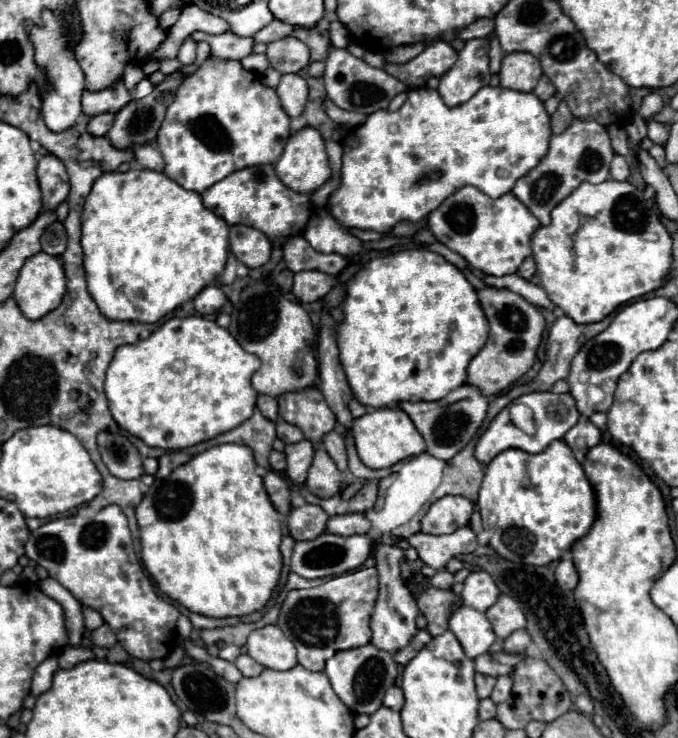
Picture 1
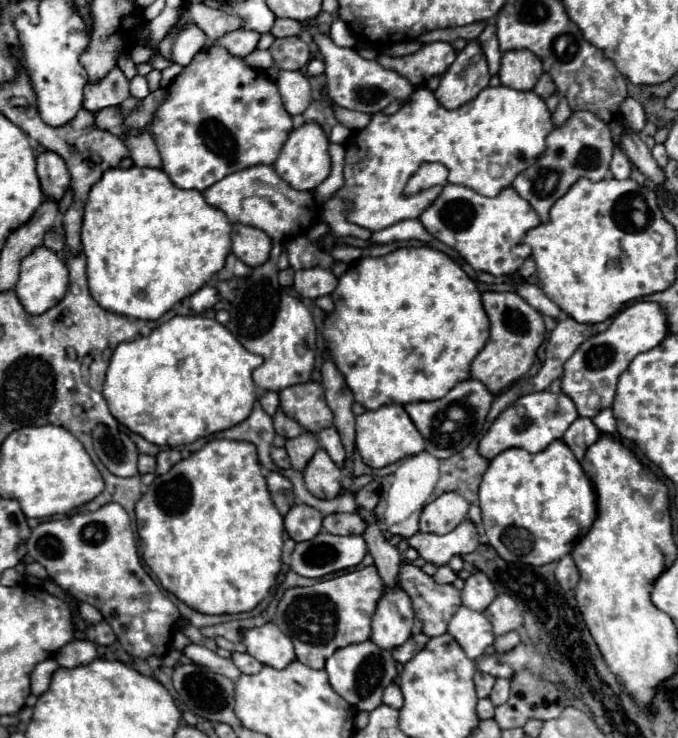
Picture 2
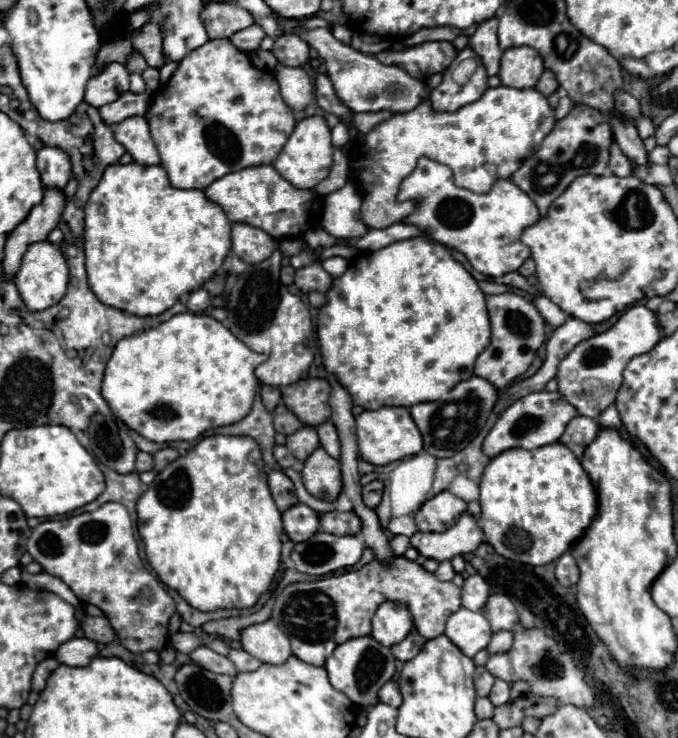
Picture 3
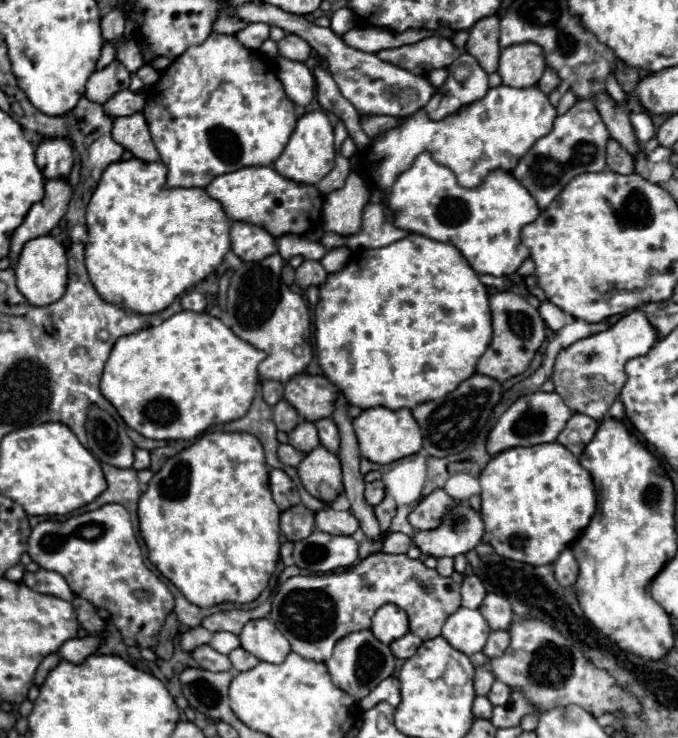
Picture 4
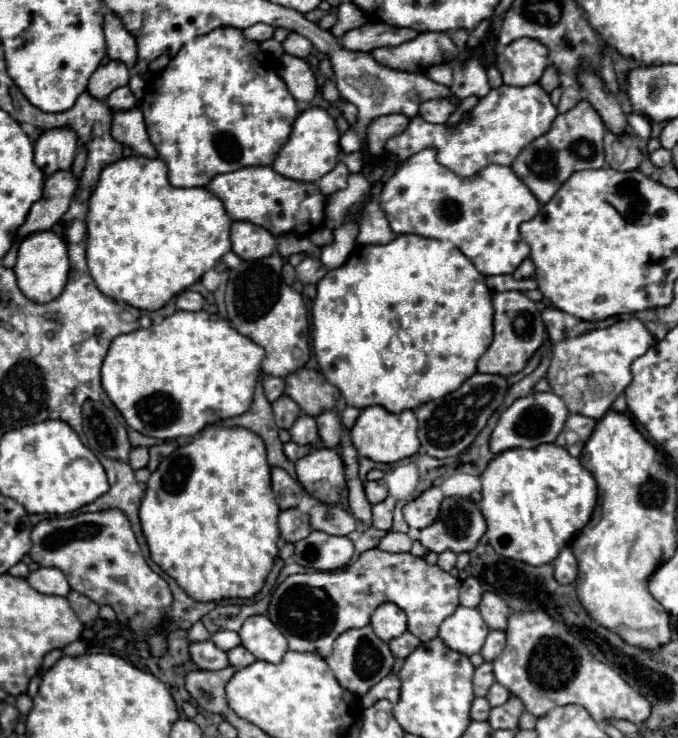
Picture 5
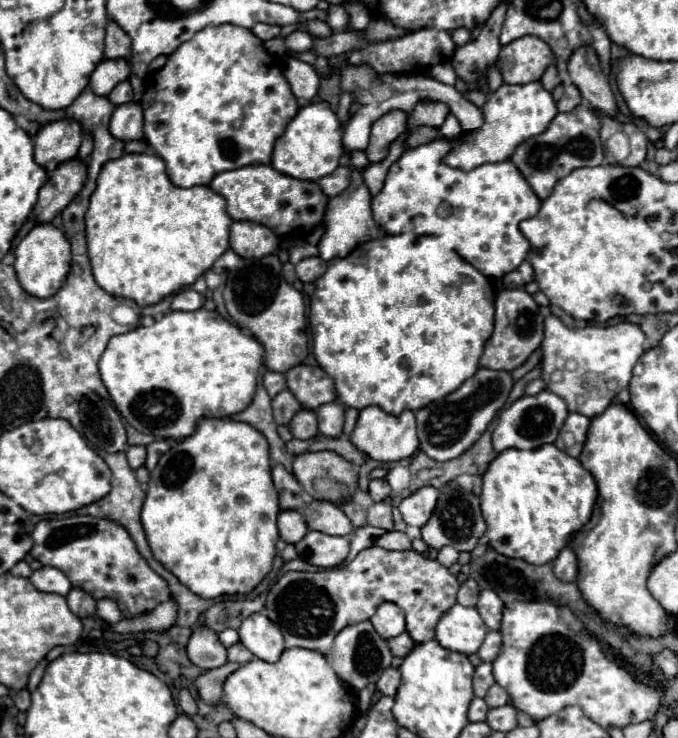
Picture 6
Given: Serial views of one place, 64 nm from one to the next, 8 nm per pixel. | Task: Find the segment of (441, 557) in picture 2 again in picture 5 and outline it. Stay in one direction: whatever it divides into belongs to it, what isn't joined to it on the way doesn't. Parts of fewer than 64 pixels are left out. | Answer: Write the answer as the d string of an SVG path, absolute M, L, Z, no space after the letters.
M446 498L442 502L442 510L440 516L436 518L436 522L424 530L420 530L420 544L428 550L428 552L436 552L442 554L446 550L452 550L456 554L460 552L470 552L476 548L476 544L480 542L480 538L486 532L486 522L484 516L480 512L480 508L470 500L470 498Z

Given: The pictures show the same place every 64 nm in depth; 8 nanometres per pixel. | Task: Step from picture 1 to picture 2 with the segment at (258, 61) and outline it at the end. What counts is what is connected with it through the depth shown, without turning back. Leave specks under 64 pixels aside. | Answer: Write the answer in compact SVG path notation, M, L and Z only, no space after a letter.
M254 50L252 54L248 54L248 58L244 58L246 64L254 70L268 70L274 66L272 62L272 56L268 50Z

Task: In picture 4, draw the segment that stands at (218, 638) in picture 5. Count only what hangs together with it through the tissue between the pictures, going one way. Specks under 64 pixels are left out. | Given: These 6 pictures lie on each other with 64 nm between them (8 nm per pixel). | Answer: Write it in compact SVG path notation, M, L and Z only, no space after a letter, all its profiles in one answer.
M216 632L214 638L210 640L210 646L220 654L230 654L234 648L238 648L238 644L240 644L238 636L230 632Z

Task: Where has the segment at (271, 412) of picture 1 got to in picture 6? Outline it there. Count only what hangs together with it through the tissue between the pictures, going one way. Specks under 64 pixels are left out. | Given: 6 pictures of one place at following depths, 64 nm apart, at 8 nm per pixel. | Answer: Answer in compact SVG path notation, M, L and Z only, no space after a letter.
M266 372L264 374L264 388L274 398L276 394L280 394L286 388L286 378L282 374L276 374L276 372Z

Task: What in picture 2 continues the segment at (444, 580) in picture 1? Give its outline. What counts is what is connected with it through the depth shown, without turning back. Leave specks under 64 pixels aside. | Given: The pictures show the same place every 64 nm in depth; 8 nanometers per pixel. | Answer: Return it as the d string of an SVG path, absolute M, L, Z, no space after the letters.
M440 566L440 568L436 570L436 574L434 574L434 580L436 580L438 584L452 584L456 578L458 578L456 572L452 572L448 566Z

